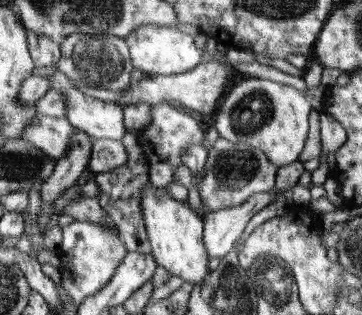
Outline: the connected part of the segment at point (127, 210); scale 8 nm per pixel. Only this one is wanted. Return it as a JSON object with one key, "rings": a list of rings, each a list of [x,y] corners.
{"rings":[[[138,102],[123,107],[124,124],[126,124],[126,135],[122,137],[122,143],[128,152],[128,161],[116,169],[104,171],[93,175],[96,183],[101,189],[99,204],[110,214],[112,221],[116,223],[117,231],[123,245],[128,252],[135,252],[143,255],[151,255],[152,247],[148,240],[146,220],[142,214],[142,189],[149,182],[148,160],[140,146],[140,133],[150,123],[150,111],[152,104]]]}

